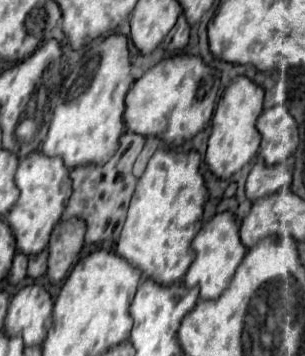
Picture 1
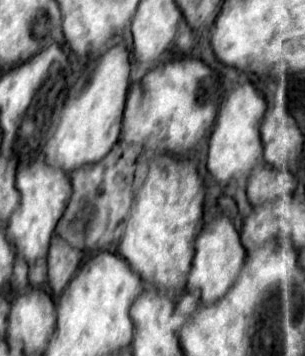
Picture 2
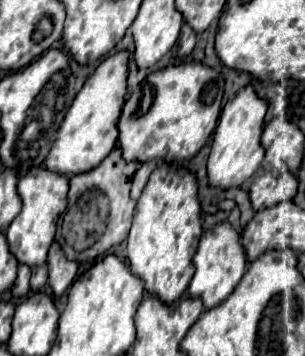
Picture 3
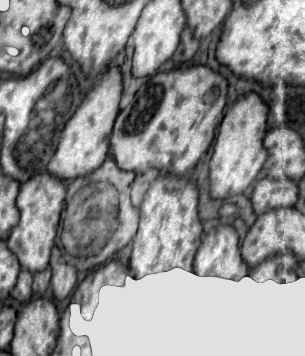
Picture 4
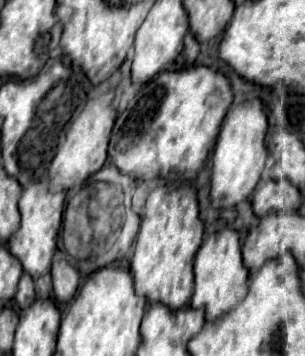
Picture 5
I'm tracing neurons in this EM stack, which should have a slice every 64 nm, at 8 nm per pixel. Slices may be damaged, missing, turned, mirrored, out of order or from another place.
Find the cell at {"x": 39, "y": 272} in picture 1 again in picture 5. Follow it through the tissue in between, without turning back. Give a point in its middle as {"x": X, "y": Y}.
{"x": 45, "y": 286}

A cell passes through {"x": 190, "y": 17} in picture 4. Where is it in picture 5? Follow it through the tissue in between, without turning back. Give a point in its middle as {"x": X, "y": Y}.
{"x": 209, "y": 15}

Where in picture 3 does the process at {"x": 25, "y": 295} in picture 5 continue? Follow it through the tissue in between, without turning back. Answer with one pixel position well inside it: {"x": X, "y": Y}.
{"x": 21, "y": 288}

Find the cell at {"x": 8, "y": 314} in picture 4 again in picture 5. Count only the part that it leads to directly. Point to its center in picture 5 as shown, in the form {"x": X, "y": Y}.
{"x": 2, "y": 334}

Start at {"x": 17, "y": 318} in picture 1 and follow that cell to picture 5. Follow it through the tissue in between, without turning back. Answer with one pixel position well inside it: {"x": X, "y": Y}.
{"x": 37, "y": 337}

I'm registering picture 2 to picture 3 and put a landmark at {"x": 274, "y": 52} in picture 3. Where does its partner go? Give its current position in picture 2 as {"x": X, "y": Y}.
{"x": 274, "y": 52}

